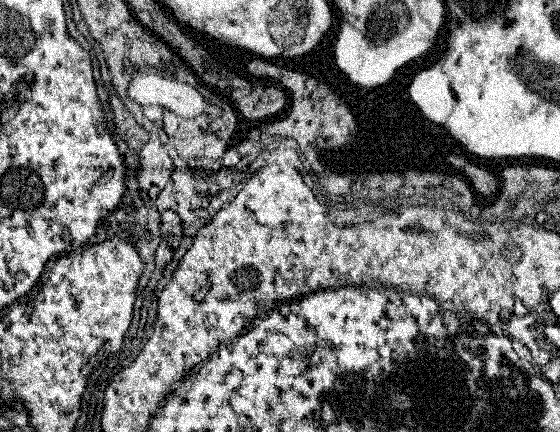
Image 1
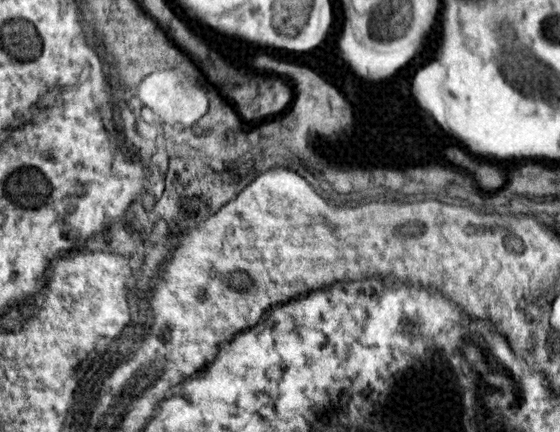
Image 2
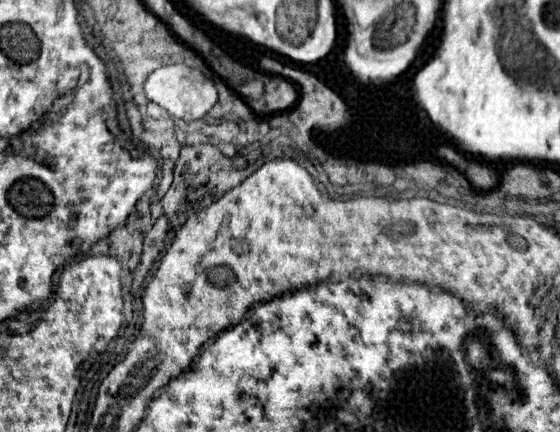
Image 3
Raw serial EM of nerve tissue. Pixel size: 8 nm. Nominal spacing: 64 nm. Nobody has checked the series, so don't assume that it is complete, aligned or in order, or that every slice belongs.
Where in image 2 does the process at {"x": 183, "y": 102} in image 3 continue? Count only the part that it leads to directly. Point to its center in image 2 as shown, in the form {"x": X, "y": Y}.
{"x": 178, "y": 100}

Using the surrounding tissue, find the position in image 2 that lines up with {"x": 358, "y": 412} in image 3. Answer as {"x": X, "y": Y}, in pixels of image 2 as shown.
{"x": 357, "y": 415}

